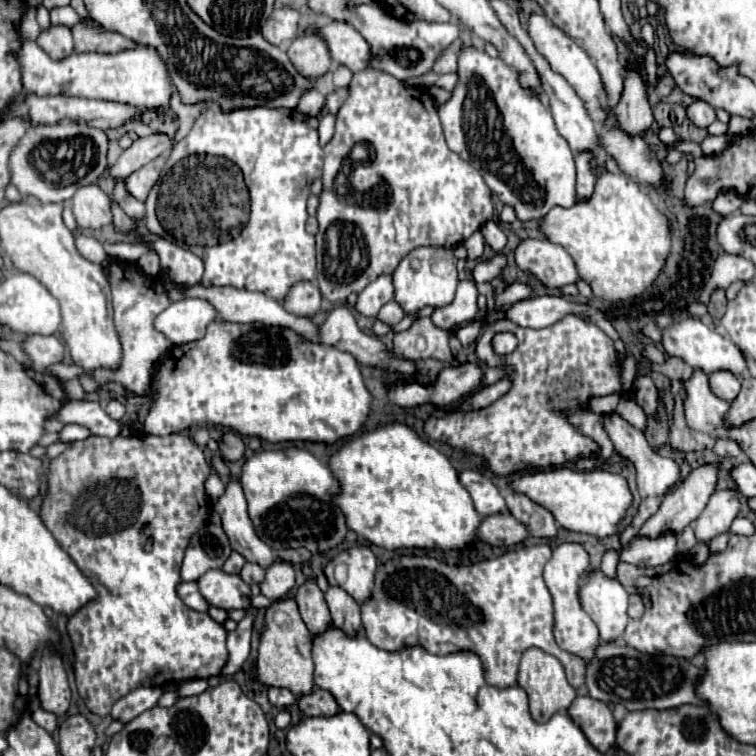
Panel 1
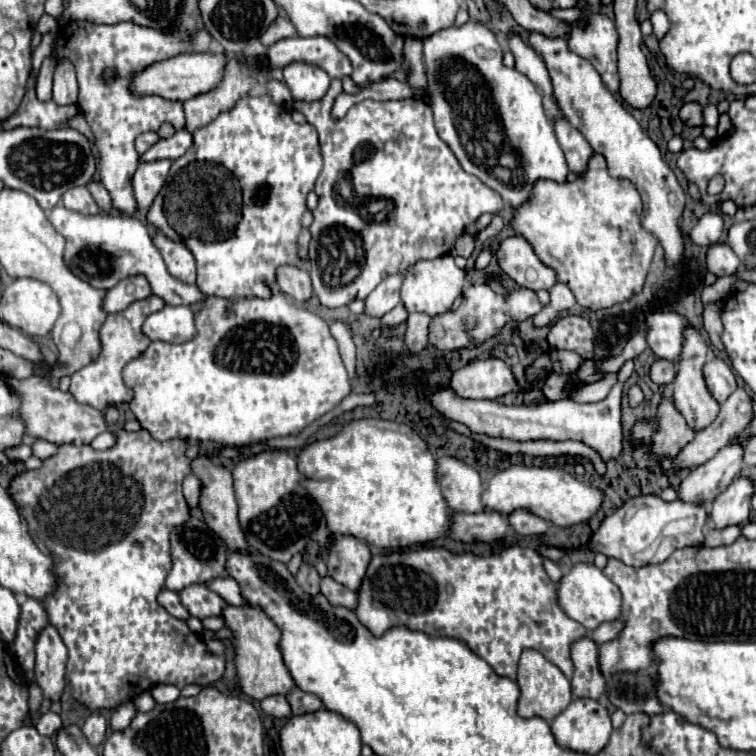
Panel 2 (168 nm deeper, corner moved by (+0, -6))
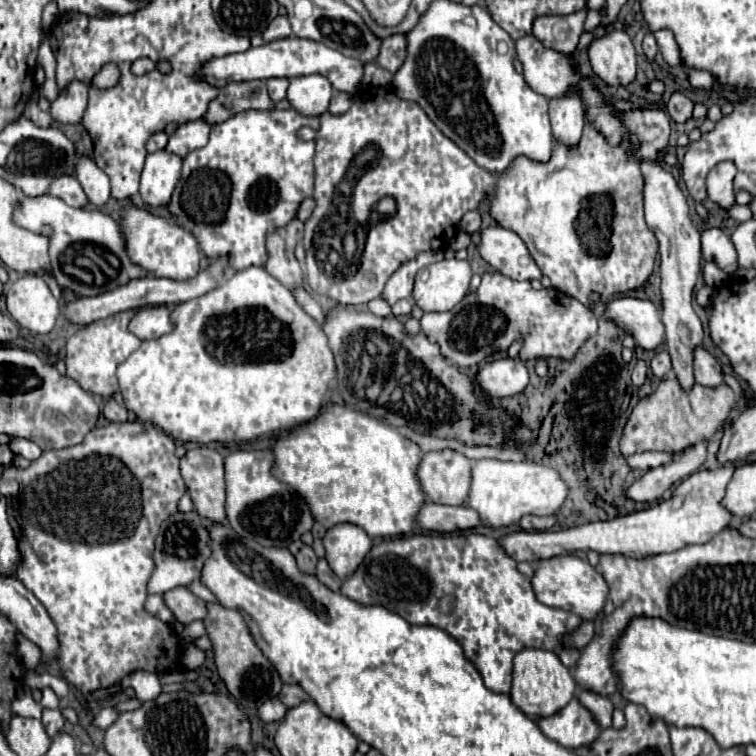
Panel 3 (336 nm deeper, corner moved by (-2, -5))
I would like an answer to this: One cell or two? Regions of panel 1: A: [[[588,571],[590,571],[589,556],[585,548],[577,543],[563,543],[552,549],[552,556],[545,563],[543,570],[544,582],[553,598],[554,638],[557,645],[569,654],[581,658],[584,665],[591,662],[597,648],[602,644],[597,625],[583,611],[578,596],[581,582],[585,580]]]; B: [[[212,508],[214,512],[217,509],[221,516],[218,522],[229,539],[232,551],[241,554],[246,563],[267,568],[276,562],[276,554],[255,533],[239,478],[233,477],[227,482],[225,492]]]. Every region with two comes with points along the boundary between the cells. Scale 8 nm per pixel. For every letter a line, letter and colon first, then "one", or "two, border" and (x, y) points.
A: one
B: one

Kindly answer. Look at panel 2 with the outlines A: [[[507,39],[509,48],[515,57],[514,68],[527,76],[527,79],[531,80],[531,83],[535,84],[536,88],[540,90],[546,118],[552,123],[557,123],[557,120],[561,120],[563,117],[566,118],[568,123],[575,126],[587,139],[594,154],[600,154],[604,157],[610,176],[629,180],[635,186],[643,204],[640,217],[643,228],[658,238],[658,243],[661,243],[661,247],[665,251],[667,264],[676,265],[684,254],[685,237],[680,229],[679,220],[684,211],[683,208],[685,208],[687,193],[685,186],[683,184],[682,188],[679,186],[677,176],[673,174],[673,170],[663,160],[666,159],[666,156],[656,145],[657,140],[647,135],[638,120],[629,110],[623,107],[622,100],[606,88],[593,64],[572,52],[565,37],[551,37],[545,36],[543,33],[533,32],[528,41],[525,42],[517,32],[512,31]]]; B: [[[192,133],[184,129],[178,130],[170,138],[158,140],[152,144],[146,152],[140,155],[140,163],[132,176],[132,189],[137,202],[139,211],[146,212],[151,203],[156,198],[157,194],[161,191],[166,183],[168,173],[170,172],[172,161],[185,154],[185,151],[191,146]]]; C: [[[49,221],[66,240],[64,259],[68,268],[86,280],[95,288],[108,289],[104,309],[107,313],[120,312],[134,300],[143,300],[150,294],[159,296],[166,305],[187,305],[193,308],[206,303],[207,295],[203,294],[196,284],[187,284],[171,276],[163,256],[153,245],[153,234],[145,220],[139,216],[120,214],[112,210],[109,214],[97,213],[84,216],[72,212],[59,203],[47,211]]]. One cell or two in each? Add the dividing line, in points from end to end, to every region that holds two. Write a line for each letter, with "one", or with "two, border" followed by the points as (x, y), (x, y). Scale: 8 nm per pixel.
A: two, border (528, 40), (529, 44), (546, 63), (553, 85), (554, 97), (564, 116)
B: two, border (171, 161), (163, 158), (140, 162)
C: two, border (108, 289), (123, 277), (140, 273), (148, 281), (152, 293)

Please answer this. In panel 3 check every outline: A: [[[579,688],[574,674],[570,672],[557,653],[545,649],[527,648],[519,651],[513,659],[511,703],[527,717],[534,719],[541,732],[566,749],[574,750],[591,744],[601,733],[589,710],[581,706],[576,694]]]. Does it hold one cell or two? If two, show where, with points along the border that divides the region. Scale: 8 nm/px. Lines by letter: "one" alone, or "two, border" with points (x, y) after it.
A: two, border (575, 698), (571, 698), (551, 715), (537, 716), (534, 719)

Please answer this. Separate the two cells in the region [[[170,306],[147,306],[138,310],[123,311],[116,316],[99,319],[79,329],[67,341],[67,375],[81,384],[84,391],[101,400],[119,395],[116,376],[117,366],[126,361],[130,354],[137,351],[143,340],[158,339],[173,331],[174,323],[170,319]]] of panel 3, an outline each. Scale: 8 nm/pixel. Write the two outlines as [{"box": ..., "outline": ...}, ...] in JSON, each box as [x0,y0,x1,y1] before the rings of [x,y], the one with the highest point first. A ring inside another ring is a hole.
[{"box":[127,306,174,339],"outline":[[[147,306],[136,310],[131,317],[127,330],[138,339],[158,339],[173,331],[174,323],[170,319],[170,306]]]},{"box":[67,310,141,400],"outline":[[[136,310],[123,311],[116,316],[99,319],[79,329],[69,341],[67,341],[67,375],[81,384],[84,391],[101,400],[114,398],[119,395],[119,385],[116,376],[117,366],[126,361],[130,354],[141,346],[141,339],[127,330],[129,321]]]}]

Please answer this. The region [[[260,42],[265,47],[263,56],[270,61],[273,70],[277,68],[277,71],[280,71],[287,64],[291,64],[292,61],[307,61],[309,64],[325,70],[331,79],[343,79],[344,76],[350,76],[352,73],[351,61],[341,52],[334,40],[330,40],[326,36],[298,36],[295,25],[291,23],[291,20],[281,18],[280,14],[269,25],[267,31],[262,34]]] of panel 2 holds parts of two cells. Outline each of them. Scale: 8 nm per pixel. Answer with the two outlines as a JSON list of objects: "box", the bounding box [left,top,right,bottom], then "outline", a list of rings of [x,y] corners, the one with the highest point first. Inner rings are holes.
[{"box":[260,14,298,49],"outline":[[[279,14],[278,17],[273,20],[273,23],[269,25],[267,31],[262,34],[260,42],[262,42],[262,46],[264,46],[265,49],[268,49],[270,46],[273,46],[273,44],[278,43],[279,40],[291,38],[295,35],[298,35],[295,25],[291,23],[289,18],[281,18]]]},{"box":[263,36,352,79],"outline":[[[292,36],[279,40],[270,48],[265,49],[263,56],[270,61],[275,70],[280,71],[292,61],[307,61],[319,66],[329,74],[331,79],[343,79],[352,73],[351,61],[334,40],[326,36]]]}]

